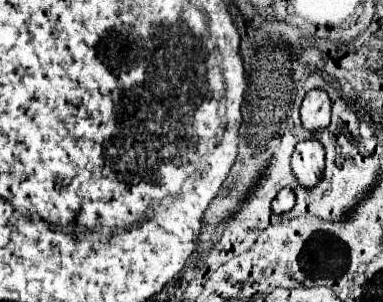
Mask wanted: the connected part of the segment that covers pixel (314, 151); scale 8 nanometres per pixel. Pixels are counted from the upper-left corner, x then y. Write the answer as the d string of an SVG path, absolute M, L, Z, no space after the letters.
M316 139L300 141L292 153L292 171L300 185L314 185L318 177L322 177L324 165L324 147Z

